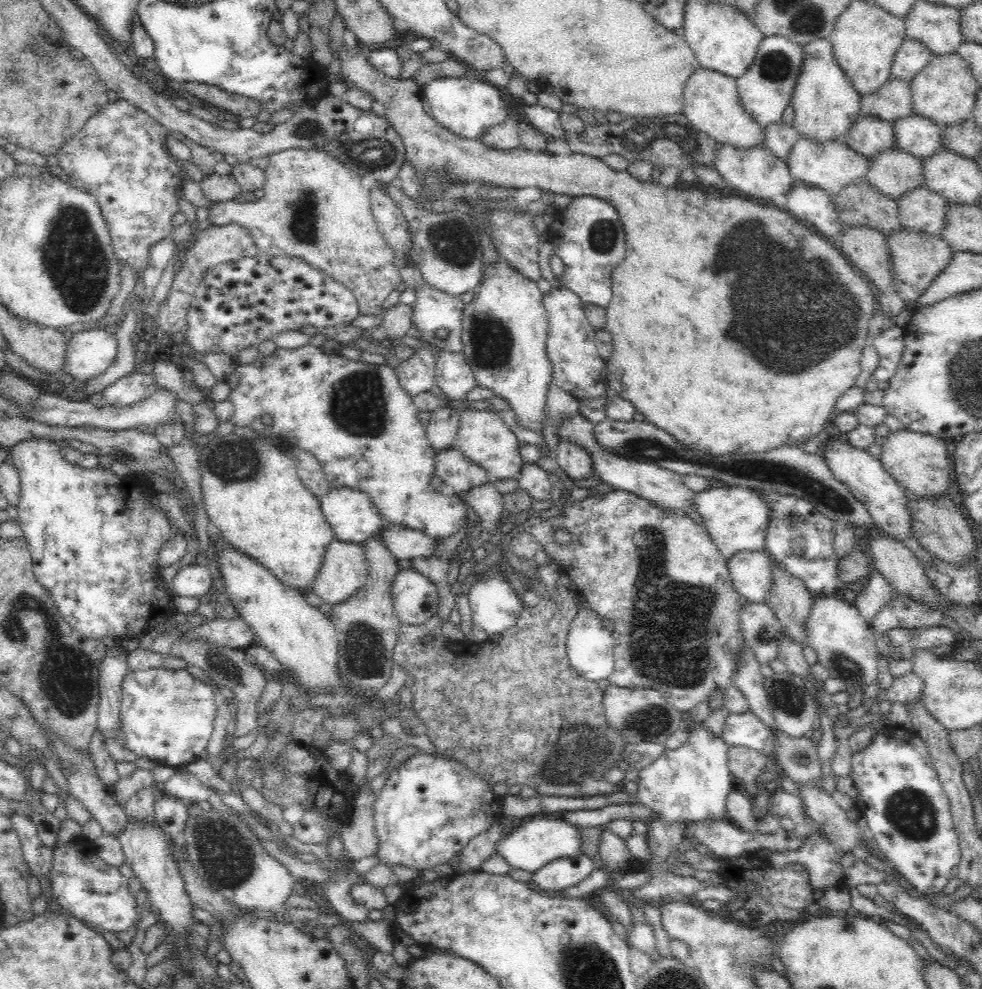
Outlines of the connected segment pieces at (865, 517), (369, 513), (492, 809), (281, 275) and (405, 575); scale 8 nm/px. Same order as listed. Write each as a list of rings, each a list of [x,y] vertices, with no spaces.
[[[606,417],[594,424],[596,443],[615,456],[656,464],[680,475],[698,474],[710,479],[724,481],[726,485],[750,487],[764,492],[792,495],[814,505],[824,516],[835,522],[848,523],[862,528],[864,524],[873,526],[866,507],[834,478],[827,462],[817,454],[807,454],[801,447],[782,446],[762,454],[732,454],[732,456],[711,456],[709,452],[699,452],[681,446],[668,432],[654,427],[648,421],[612,420]]]
[[[331,488],[319,501],[321,511],[338,540],[362,544],[385,526],[377,506],[358,489]]]
[[[417,752],[389,773],[387,782],[384,784],[384,787],[374,803],[374,827],[376,829],[375,836],[378,839],[378,850],[376,850],[376,853],[373,856],[378,857],[380,864],[389,867],[392,867],[392,865],[400,865],[402,867],[414,869],[417,872],[432,869],[437,865],[444,865],[447,863],[454,864],[460,854],[462,854],[462,850],[470,844],[470,840],[475,836],[488,832],[488,828],[492,828],[492,826],[498,823],[500,818],[504,816],[502,802],[504,802],[504,800],[494,794],[493,788],[488,782],[482,780],[482,778],[480,778],[473,770],[470,770],[470,768],[465,764],[462,764],[459,760],[450,759],[449,757],[444,757],[440,754],[433,755]]]
[[[259,252],[256,256],[245,256],[242,259],[217,264],[205,272],[188,308],[188,327],[184,334],[186,344],[193,353],[218,353],[236,357],[240,351],[250,346],[259,350],[262,342],[275,341],[281,333],[293,331],[301,336],[312,335],[329,327],[350,325],[358,316],[359,309],[354,293],[331,274],[295,256],[274,256]]]
[[[414,569],[398,570],[394,574],[391,595],[400,623],[416,626],[437,614],[437,585]]]

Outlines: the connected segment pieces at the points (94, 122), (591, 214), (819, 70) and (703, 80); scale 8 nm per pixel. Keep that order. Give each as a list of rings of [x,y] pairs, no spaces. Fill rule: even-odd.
[[[118,99],[86,121],[57,154],[68,183],[89,192],[100,205],[119,262],[128,262],[138,278],[148,264],[148,248],[174,232],[170,220],[179,211],[176,202],[182,193],[182,180],[188,179],[164,147],[168,133],[148,114]]]
[[[575,196],[569,207],[556,211],[556,228],[546,237],[552,243],[554,255],[562,259],[564,274],[558,276],[561,286],[578,295],[583,303],[606,309],[613,297],[612,271],[624,260],[625,228],[618,211],[607,200],[596,196]]]
[[[814,39],[803,45],[803,51],[803,67],[792,97],[793,126],[800,137],[808,137],[818,143],[837,141],[850,132],[852,123],[860,115],[861,96],[852,89],[852,81],[836,63],[829,39]]]
[[[699,66],[685,84],[683,113],[694,128],[706,133],[718,145],[730,144],[740,149],[764,145],[763,127],[745,112],[737,88],[736,79]]]

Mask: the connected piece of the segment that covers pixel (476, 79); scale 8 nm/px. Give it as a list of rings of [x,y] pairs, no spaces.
[[[477,75],[437,78],[421,86],[421,100],[428,102],[430,115],[452,134],[470,140],[480,140],[482,133],[510,118],[501,97],[501,89]]]

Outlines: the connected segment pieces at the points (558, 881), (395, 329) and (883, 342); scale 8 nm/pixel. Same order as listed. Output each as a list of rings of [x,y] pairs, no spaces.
[[[583,853],[578,858],[554,860],[533,874],[531,885],[540,892],[561,891],[580,883],[594,868],[593,860]]]
[[[396,304],[392,308],[386,310],[384,318],[380,326],[365,330],[365,339],[379,341],[389,339],[404,340],[408,330],[411,328],[413,306],[406,304]]]
[[[892,326],[888,330],[879,333],[880,336],[870,344],[876,350],[879,358],[879,365],[870,376],[870,380],[877,381],[884,386],[894,376],[900,365],[905,350],[905,333],[900,327]]]

